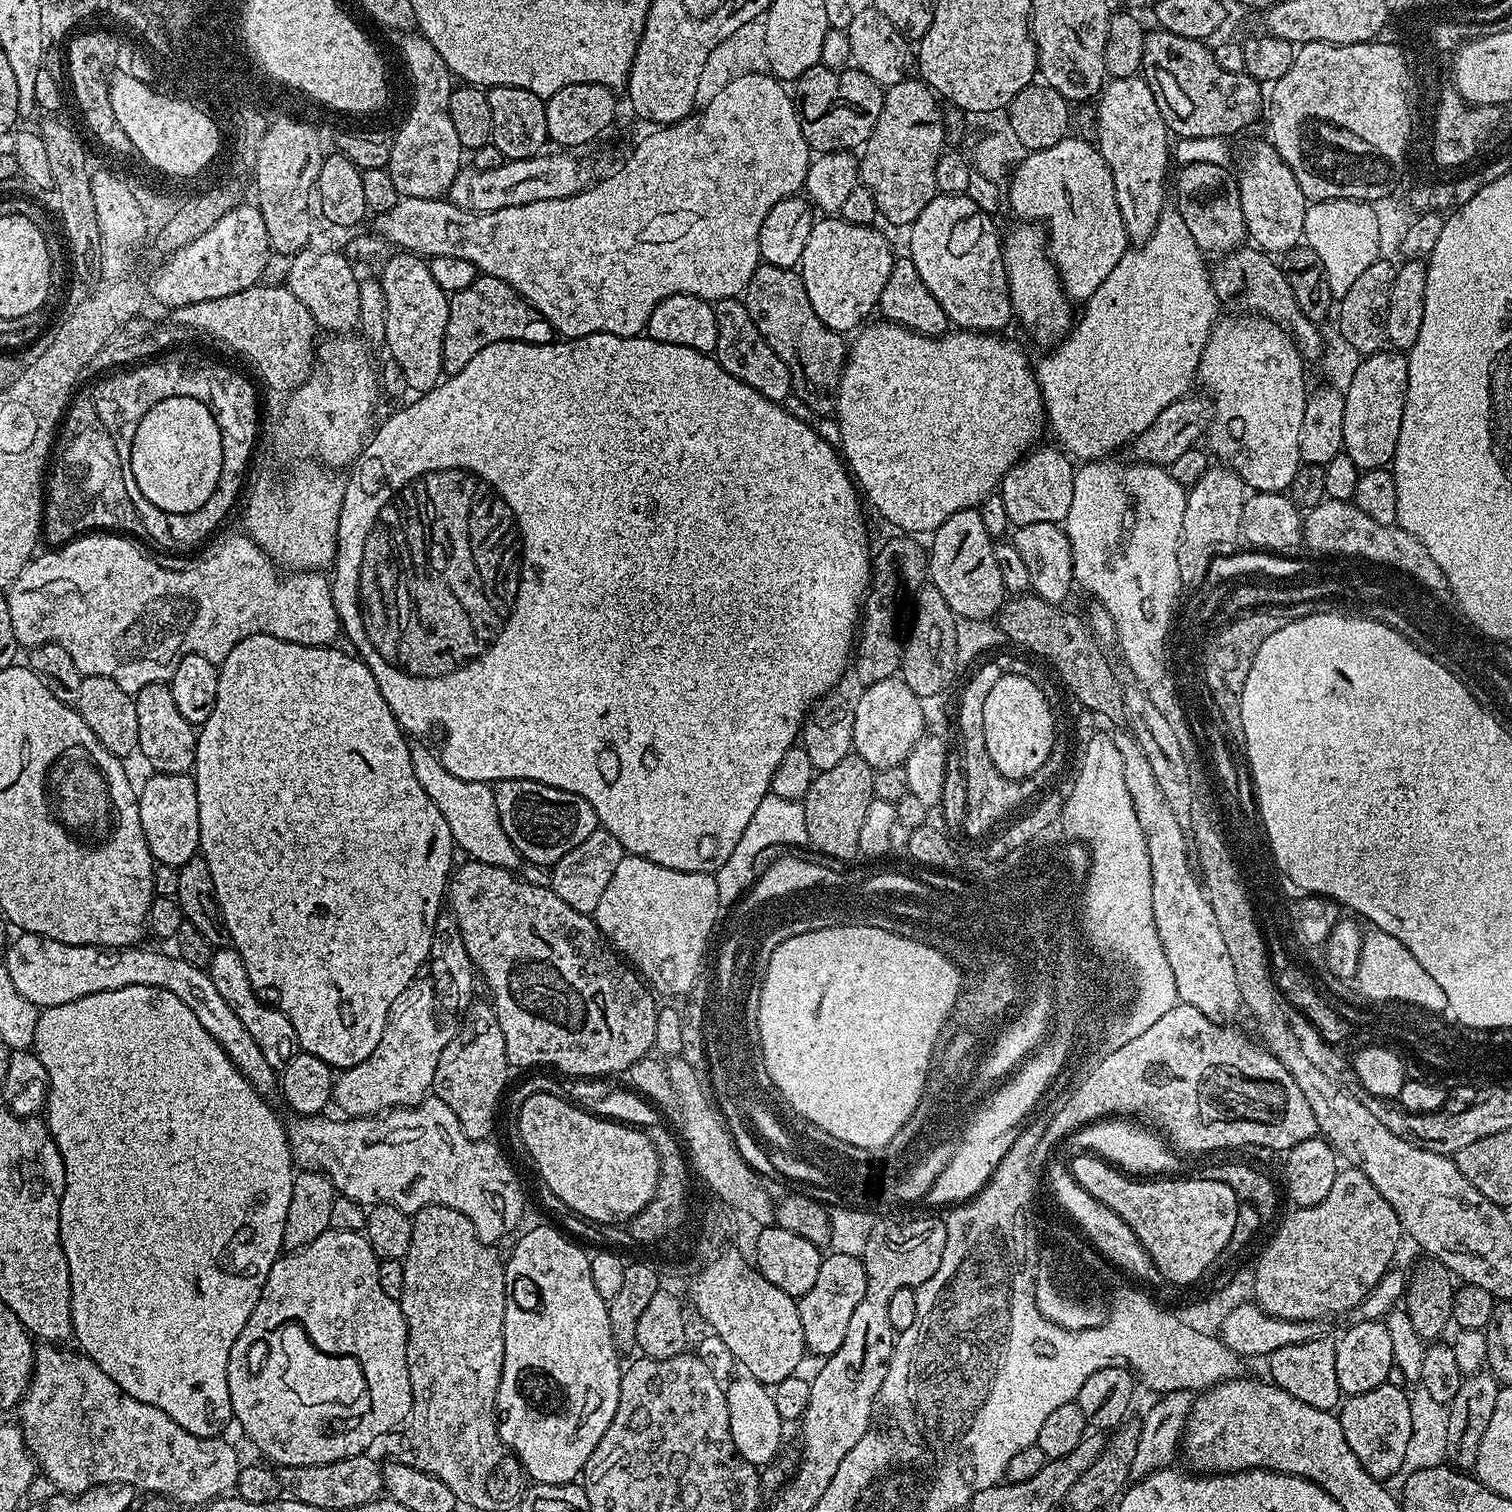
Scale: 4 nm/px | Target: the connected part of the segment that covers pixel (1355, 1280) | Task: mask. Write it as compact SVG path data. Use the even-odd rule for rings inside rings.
M1344 1166L1337 1171L1334 1178L1334 1186L1330 1186L1330 1194L1326 1194L1326 1198L1322 1198L1322 1202L1318 1202L1309 1208L1296 1208L1285 1218L1280 1224L1280 1229L1272 1236L1272 1241L1264 1248L1264 1253L1260 1256L1260 1261L1254 1264L1256 1279L1254 1281L1254 1300L1259 1304L1260 1309L1267 1312L1269 1316L1277 1316L1280 1320L1315 1320L1324 1322L1327 1316L1340 1316L1351 1313L1353 1308L1359 1308L1362 1298L1366 1298L1366 1294L1370 1294L1370 1290L1374 1290L1374 1286L1382 1277L1393 1267L1392 1259L1396 1256L1396 1247L1402 1241L1402 1229L1398 1222L1398 1214L1394 1214L1394 1210L1390 1206L1390 1202L1386 1202L1386 1198L1382 1198L1382 1194L1378 1194L1374 1182L1370 1182L1370 1178L1366 1178L1366 1174L1362 1174L1362 1170L1351 1166Z

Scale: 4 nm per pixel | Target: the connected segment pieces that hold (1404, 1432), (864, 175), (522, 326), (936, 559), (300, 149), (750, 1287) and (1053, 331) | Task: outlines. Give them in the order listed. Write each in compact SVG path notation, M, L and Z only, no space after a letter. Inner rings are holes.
M1387 1383L1374 1390L1366 1390L1366 1394L1349 1396L1339 1405L1338 1415L1342 1434L1346 1434L1346 1442L1350 1450L1354 1450L1354 1458L1358 1458L1366 1474L1388 1482L1396 1471L1403 1469L1411 1436L1409 1393L1403 1387Z
M905 78L884 93L882 114L859 157L859 183L874 194L876 211L892 224L911 226L937 195L934 166L946 148L945 113L935 92L919 78Z
M477 275L476 281L466 286L466 290L451 293L442 346L444 372L448 376L458 374L478 350L486 350L486 346L494 342L525 339L535 320L538 320L536 309L531 308L508 284L493 276Z
M967 508L958 510L958 514L950 514L950 518L946 518L946 522L931 533L930 540L932 548L930 544L928 574L942 598L951 601L953 608L967 613L971 618L992 612L1006 591L995 558L994 538L986 532L979 511Z
M311 123L299 125L276 124L265 136L260 152L260 197L262 222L266 222L268 247L283 258L291 258L309 247L312 240L312 212L314 216L314 189L326 155L320 149L320 136Z
M725 1250L718 1258L703 1265L690 1284L690 1296L696 1312L716 1331L716 1336L728 1347L728 1352L744 1367L743 1371L753 1380L765 1386L775 1386L783 1379L797 1375L800 1363L806 1357L802 1318L799 1303L790 1294L778 1290L774 1282L766 1282L762 1273L756 1271L751 1263L744 1261L740 1252Z
M1020 222L1015 226L1017 228L1002 240L1012 310L1015 319L1021 320L1032 331L1032 336L1038 343L1052 346L1071 332L1074 304L1065 292L1064 285L1060 282L1060 273L1056 271L1056 266L1046 251L1045 233L1032 222Z

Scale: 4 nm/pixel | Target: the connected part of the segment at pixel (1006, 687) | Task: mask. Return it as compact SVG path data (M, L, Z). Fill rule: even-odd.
M1005 671L998 678L998 682L987 695L986 706L983 707L983 729L986 734L986 751L990 753L990 762L998 766L998 773L1014 781L1022 781L1033 773L1032 764L1040 762L1040 722L1042 722L1042 708L1040 704L1047 702L1041 685L1032 681L1028 676L1019 676L1016 672Z

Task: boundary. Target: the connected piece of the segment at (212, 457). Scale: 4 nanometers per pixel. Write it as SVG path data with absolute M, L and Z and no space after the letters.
M171 396L146 410L131 429L130 466L134 470L133 485L149 505L161 508L164 514L196 511L214 493L222 468L222 434L214 414L200 400L189 396Z

